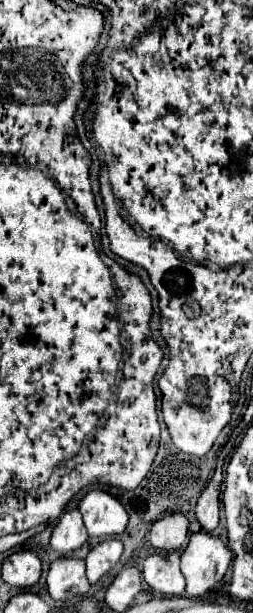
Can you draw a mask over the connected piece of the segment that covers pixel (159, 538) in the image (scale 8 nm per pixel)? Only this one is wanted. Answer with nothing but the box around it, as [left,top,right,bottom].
[149,514,187,552]

